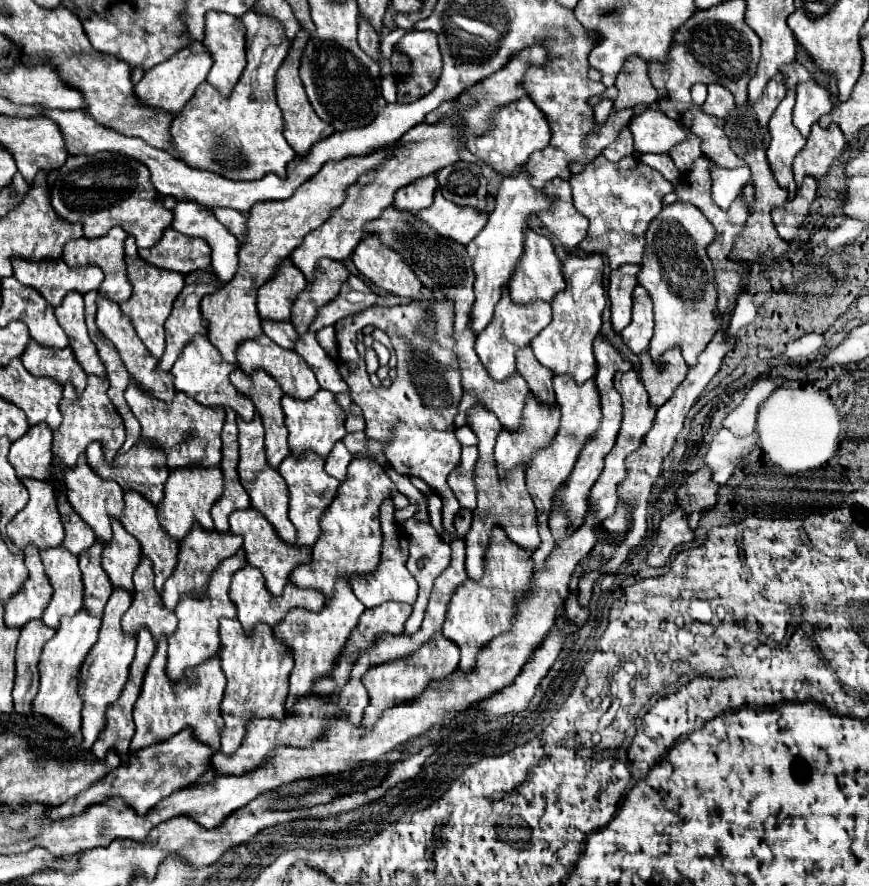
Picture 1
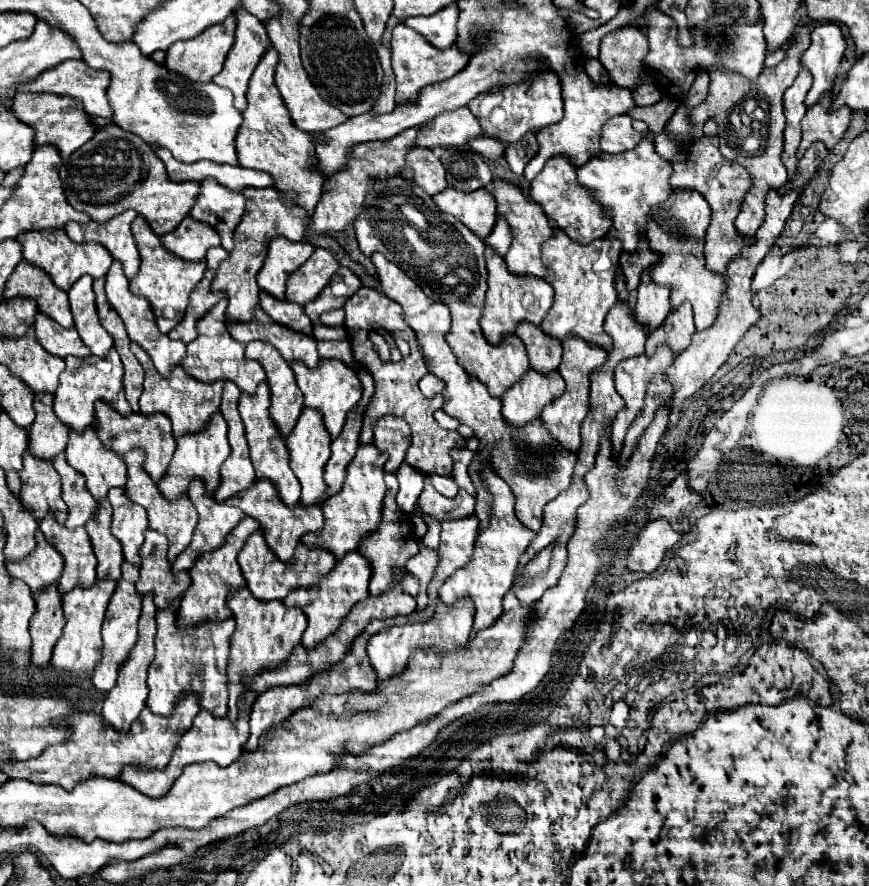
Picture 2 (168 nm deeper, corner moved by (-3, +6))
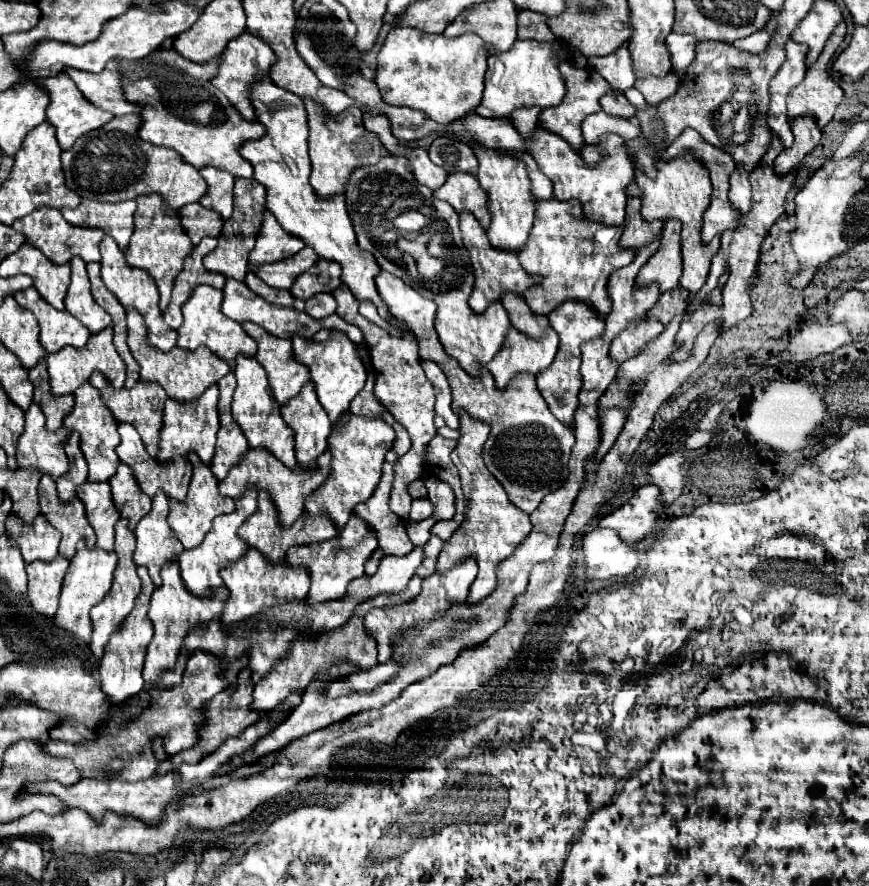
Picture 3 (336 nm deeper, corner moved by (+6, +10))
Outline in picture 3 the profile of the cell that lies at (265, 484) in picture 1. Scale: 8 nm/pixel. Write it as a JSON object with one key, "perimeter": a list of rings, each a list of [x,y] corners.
{"perimeter":[[[236,357],[234,363],[236,363],[234,375],[238,379],[238,387],[234,391],[234,401],[232,401],[234,419],[240,423],[250,447],[266,447],[270,453],[276,455],[276,459],[280,459],[284,465],[294,469],[296,457],[294,457],[292,429],[288,429],[288,423],[282,419],[280,405],[272,397],[264,367],[254,357]]]}

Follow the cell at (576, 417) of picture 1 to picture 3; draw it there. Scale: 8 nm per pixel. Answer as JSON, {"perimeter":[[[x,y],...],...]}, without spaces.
{"perimeter":[[[566,301],[564,305],[560,305],[560,309],[554,309],[548,315],[548,319],[550,319],[550,325],[554,327],[554,331],[560,335],[560,347],[558,347],[558,353],[556,353],[552,365],[548,369],[544,369],[544,373],[538,373],[538,377],[536,377],[538,391],[542,393],[544,401],[548,403],[548,409],[554,413],[554,417],[558,421],[562,421],[564,425],[570,425],[574,419],[574,413],[578,409],[578,393],[582,387],[580,343],[600,337],[600,333],[604,333],[604,321],[600,321],[600,317],[596,317],[592,313],[592,309],[588,309],[588,305],[580,305],[580,301]]]}

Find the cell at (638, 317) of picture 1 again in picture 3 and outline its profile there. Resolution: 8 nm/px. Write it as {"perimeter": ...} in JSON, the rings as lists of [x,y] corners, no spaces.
{"perimeter":[[[672,219],[664,225],[664,237],[658,253],[640,269],[640,285],[658,283],[660,291],[674,289],[680,281],[680,221]]]}

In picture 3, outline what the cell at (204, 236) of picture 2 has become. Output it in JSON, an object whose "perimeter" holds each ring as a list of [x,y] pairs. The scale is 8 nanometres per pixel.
{"perimeter":[[[200,203],[184,205],[180,209],[180,215],[182,215],[182,225],[194,245],[200,243],[200,239],[204,237],[218,237],[224,225],[220,213],[202,209]]]}

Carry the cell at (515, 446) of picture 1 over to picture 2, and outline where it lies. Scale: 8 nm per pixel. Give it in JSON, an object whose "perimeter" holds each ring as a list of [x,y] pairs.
{"perimeter":[[[531,369],[523,377],[523,381],[513,385],[505,393],[505,399],[501,399],[503,417],[511,427],[521,429],[537,419],[541,415],[541,409],[561,397],[561,393],[565,393],[565,383],[557,371],[549,375],[539,375]]]}

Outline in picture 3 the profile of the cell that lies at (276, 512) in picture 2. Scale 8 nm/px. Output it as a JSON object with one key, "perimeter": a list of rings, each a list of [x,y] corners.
{"perimeter":[[[248,449],[248,453],[244,455],[244,461],[240,461],[240,465],[236,465],[236,469],[230,469],[228,477],[224,477],[224,481],[220,483],[220,493],[236,499],[236,497],[240,497],[244,493],[246,485],[256,485],[258,489],[268,489],[270,497],[276,503],[282,527],[290,527],[292,521],[296,521],[302,515],[306,497],[312,495],[312,491],[316,487],[320,487],[324,483],[324,479],[328,477],[330,459],[332,459],[330,453],[324,451],[314,461],[310,473],[294,473],[294,469],[288,469],[282,461],[276,461],[276,457],[272,457],[272,453],[268,453],[266,449]]]}

